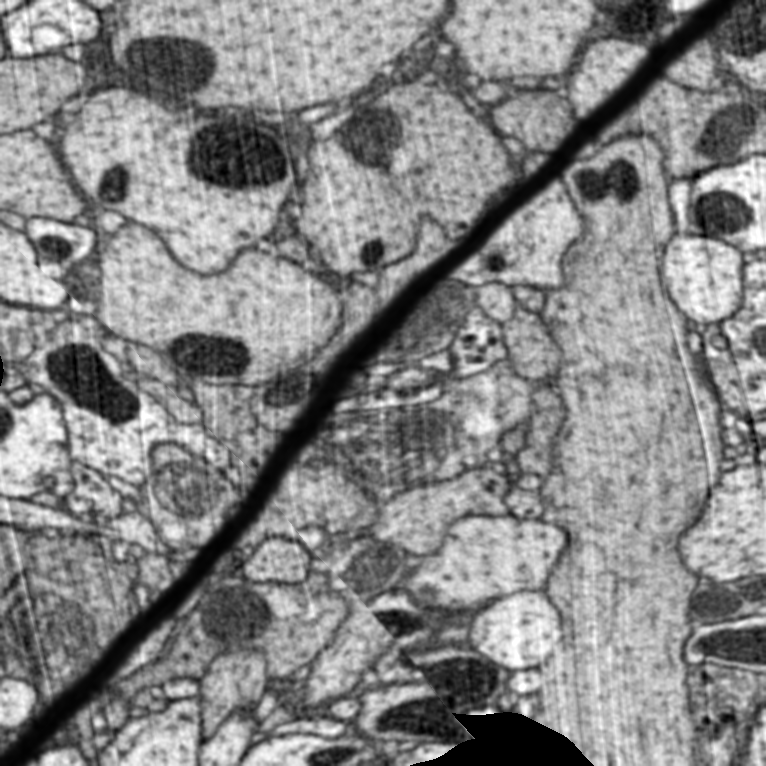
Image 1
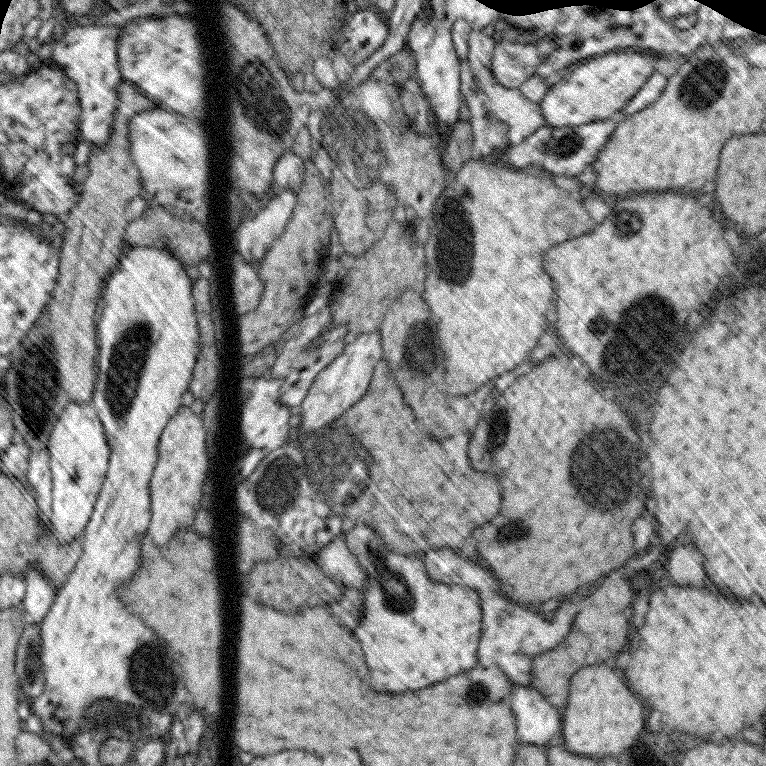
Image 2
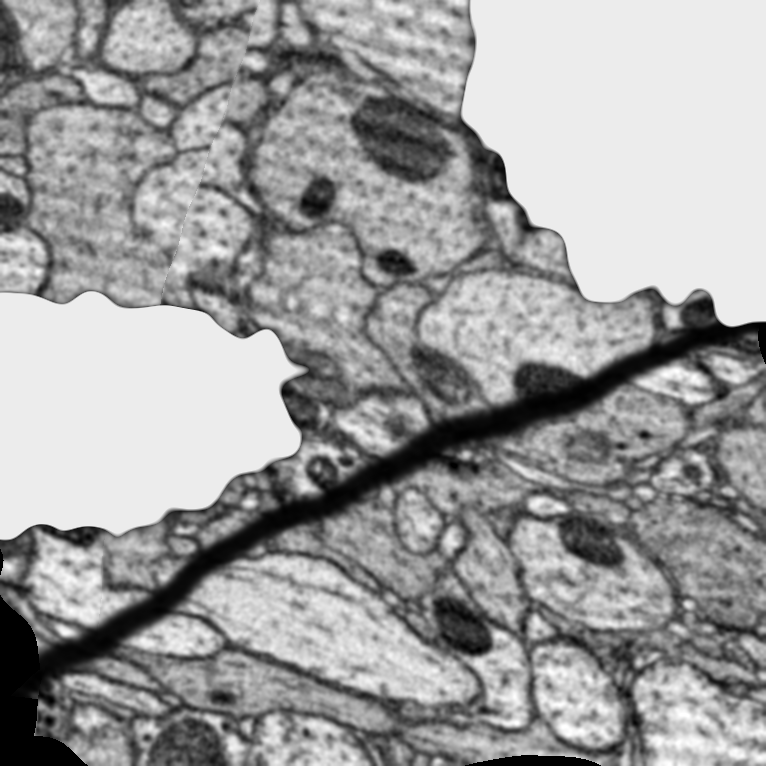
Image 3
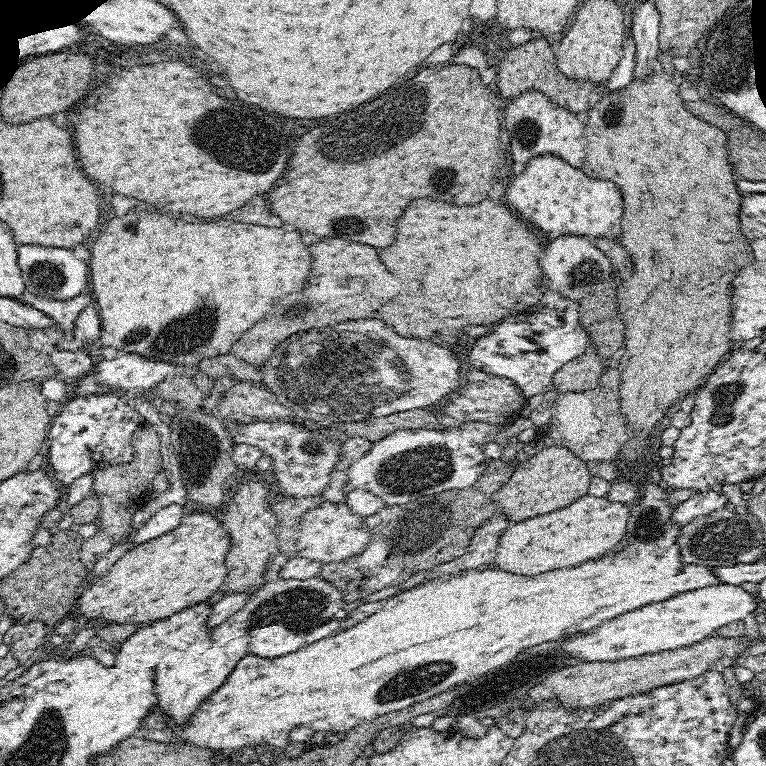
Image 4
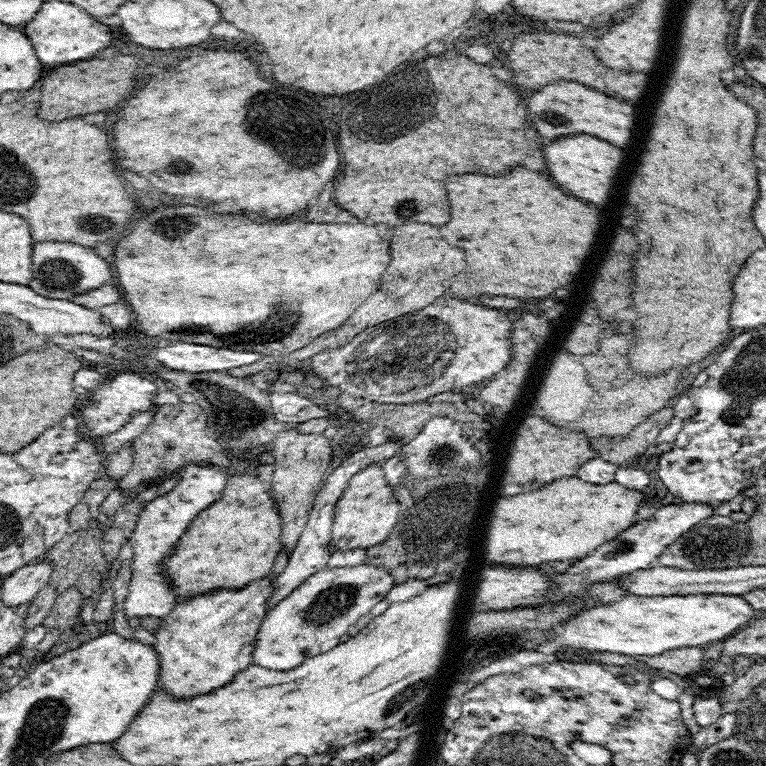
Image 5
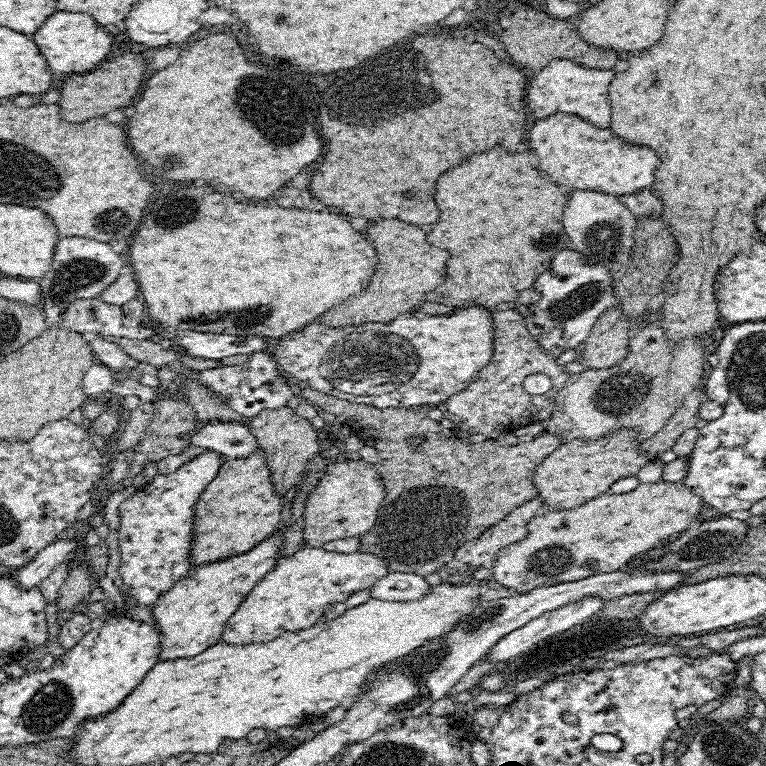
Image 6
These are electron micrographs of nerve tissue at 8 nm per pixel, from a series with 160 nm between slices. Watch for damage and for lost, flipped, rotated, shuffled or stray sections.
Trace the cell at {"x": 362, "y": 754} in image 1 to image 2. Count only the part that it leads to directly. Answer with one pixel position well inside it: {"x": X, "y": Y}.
{"x": 84, "y": 53}

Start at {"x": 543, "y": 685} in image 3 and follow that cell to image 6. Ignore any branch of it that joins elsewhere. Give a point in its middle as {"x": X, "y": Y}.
{"x": 190, "y": 617}

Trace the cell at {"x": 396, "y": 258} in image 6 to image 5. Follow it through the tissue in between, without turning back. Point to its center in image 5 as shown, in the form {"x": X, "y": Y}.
{"x": 421, "y": 265}

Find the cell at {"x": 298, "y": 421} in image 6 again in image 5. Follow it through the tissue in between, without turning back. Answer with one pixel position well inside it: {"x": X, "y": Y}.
{"x": 301, "y": 462}

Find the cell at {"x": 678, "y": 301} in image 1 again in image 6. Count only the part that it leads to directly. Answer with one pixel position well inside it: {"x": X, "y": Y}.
{"x": 749, "y": 291}

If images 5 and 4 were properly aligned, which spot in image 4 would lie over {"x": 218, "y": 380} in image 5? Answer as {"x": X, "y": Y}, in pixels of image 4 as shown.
{"x": 170, "y": 387}

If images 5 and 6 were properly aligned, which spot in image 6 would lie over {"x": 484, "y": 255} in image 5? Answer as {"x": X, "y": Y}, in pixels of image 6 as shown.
{"x": 458, "y": 269}

